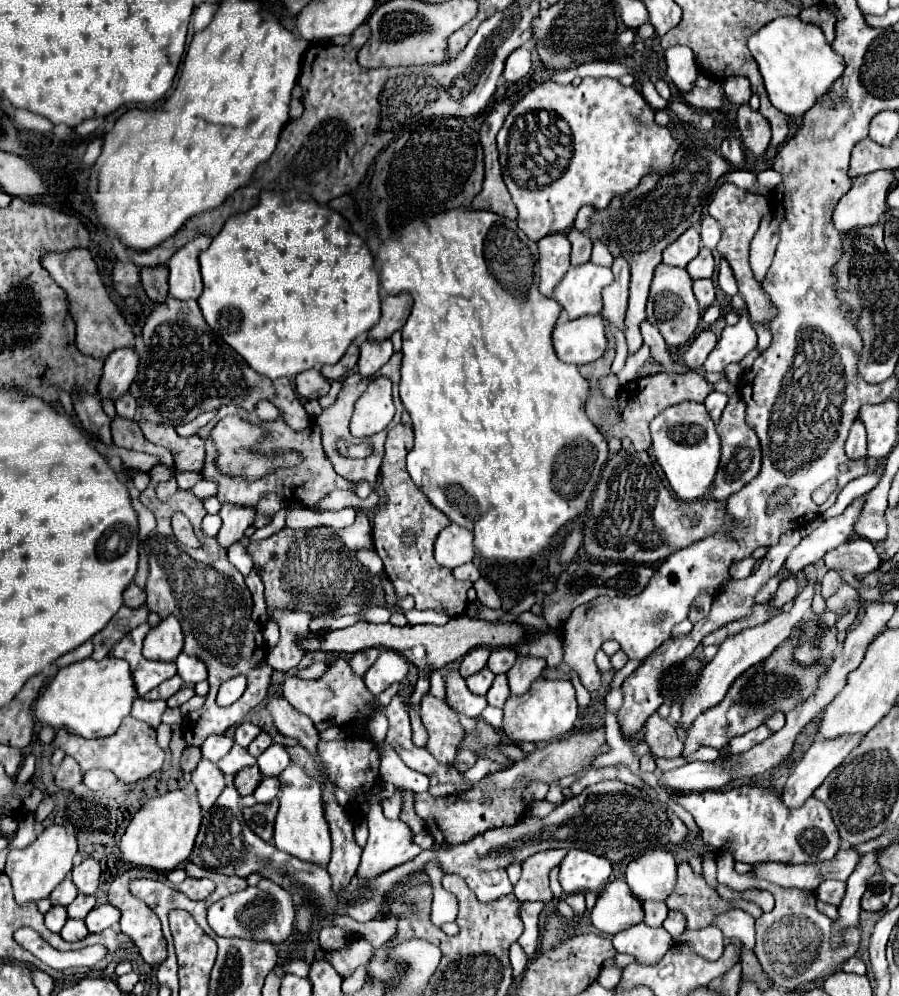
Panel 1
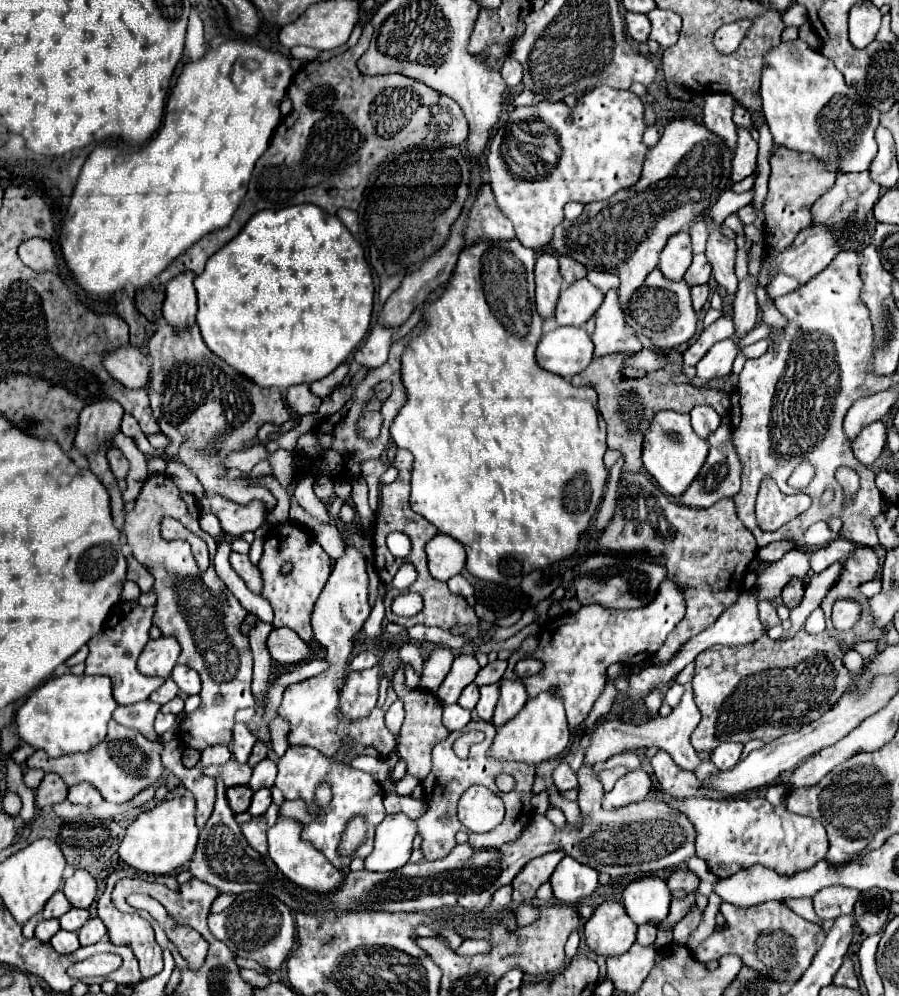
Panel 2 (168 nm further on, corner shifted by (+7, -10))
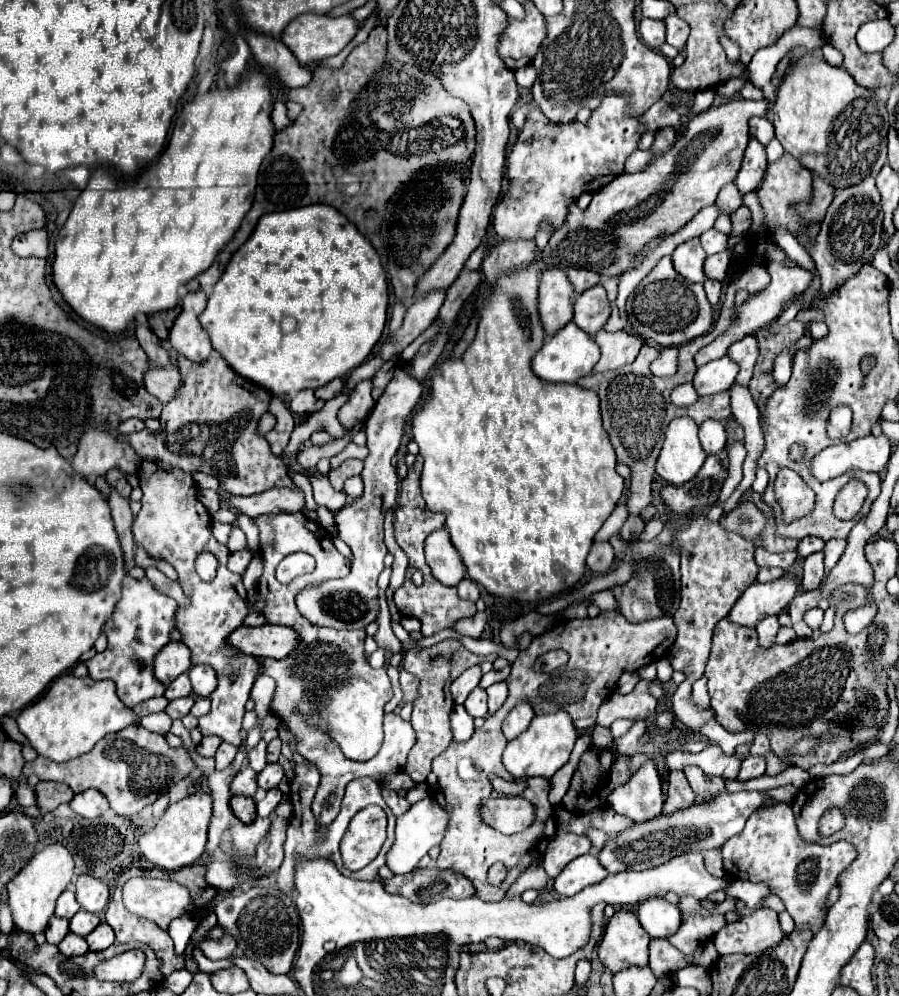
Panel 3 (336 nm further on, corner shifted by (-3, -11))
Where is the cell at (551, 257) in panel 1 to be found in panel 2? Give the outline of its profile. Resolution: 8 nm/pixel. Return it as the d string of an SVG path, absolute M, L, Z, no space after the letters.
M541 252L535 264L535 282L537 282L537 312L543 318L549 318L555 312L563 276L559 274L557 256L551 252Z

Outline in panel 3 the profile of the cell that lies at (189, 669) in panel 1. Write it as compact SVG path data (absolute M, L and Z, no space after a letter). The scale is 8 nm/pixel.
M209 665L191 667L189 677L191 677L193 693L199 697L209 697L213 693L213 689L217 687L217 675L215 675L213 667L209 667Z

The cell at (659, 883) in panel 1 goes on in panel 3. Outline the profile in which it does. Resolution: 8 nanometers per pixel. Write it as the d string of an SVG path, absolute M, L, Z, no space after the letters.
M663 897L647 899L639 905L637 911L641 927L653 937L653 939L667 939L675 935L681 927L681 911L677 905L665 901Z

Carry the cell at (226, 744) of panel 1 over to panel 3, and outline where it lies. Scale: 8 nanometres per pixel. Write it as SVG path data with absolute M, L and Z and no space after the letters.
M221 743L219 749L217 749L217 753L215 753L215 769L221 771L221 769L229 767L233 763L235 755L237 755L237 747L233 747L229 743Z

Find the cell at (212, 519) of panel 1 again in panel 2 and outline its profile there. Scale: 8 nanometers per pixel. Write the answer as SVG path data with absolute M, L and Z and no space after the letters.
M201 514L201 528L203 528L207 534L211 534L217 544L219 544L219 538L223 538L219 520L217 520L215 516L211 516L211 514Z

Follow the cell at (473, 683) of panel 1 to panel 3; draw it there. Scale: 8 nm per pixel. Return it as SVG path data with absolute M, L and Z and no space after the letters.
M475 687L465 701L465 709L471 717L487 717L487 693L481 687Z

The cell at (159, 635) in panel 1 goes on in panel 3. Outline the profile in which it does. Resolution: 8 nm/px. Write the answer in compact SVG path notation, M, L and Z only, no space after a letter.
M169 643L155 657L155 675L161 683L169 685L181 673L191 669L191 651L185 643Z

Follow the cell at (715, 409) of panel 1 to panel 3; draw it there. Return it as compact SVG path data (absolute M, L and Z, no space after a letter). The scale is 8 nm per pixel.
M707 419L705 423L699 425L699 443L707 455L719 453L725 445L725 439L727 435L725 435L725 427L721 421Z

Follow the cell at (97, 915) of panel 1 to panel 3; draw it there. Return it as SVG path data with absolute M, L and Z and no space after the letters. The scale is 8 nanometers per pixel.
M101 923L97 929L93 929L87 937L85 937L87 945L91 951L103 951L107 947L113 945L115 941L115 935L113 935L113 929L107 925L107 923Z

